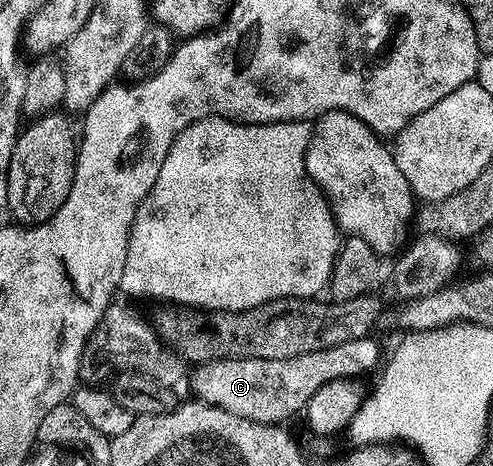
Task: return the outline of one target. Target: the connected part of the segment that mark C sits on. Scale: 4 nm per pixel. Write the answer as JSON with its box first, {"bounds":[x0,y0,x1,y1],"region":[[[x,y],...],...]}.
{"bounds":[190,337,384,425],"region":[[[375,337],[359,338],[335,345],[322,352],[303,353],[290,360],[258,360],[257,358],[224,359],[221,362],[201,363],[195,367],[190,376],[190,388],[197,399],[210,406],[218,406],[226,412],[243,419],[252,419],[255,423],[279,425],[294,414],[299,415],[308,405],[310,396],[324,383],[342,378],[360,378],[362,374],[375,373],[381,365],[384,352],[381,352]]]}

